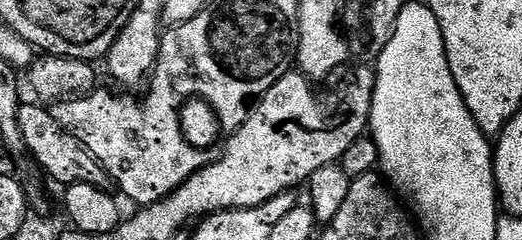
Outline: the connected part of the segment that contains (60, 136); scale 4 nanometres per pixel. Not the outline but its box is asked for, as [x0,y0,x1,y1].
[18,100,112,190]

